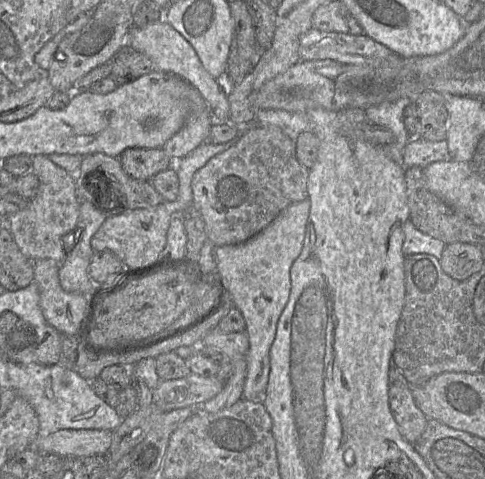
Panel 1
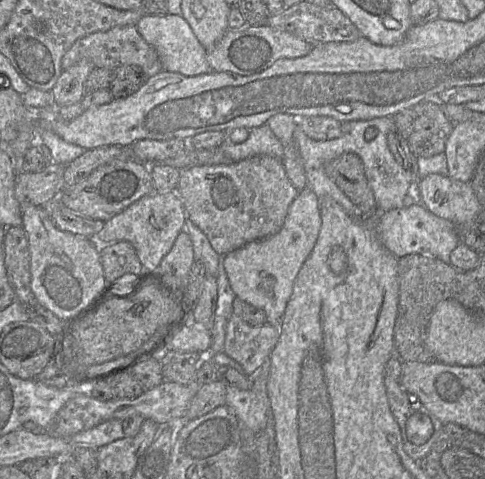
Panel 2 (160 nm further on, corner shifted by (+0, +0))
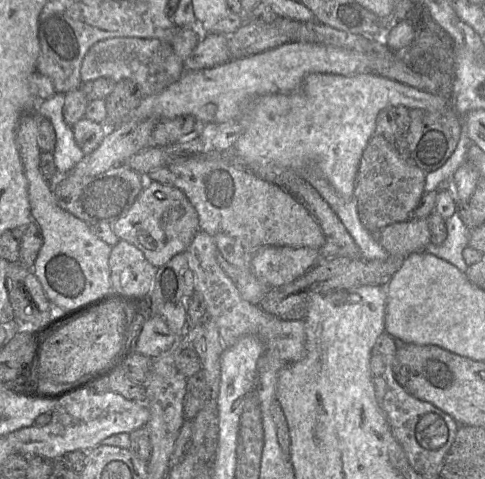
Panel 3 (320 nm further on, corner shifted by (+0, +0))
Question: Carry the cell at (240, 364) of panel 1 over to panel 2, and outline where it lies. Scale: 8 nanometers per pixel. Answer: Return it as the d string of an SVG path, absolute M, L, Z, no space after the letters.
M232 314L226 326L223 353L241 365L243 372L250 376L270 357L279 337L278 326L268 323L250 326Z

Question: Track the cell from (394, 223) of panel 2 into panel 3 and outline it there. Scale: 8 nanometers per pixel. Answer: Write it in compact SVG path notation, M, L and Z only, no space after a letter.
M456 211L445 220L447 237L440 245L430 243L424 251L433 254L464 272L469 267L462 256L462 251L469 243L468 227L463 223L460 214Z

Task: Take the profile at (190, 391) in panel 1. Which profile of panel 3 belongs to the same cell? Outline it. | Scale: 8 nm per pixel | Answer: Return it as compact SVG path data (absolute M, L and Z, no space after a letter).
M83 389L56 401L51 410L51 420L44 426L31 425L6 435L14 452L24 456L40 455L58 460L65 453L76 450L91 450L114 434L130 433L146 425L150 411L145 402L128 400L120 394L108 391L97 393Z

